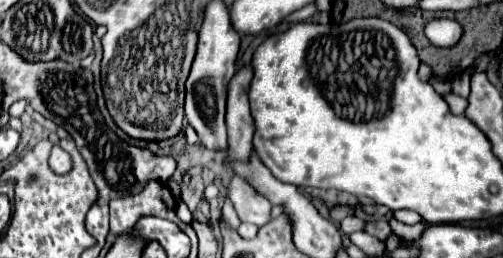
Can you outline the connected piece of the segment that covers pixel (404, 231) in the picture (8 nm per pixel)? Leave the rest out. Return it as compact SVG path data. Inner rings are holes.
M392 219L390 225L392 225L394 233L400 235L402 239L416 239L416 237L420 237L422 229L426 227L426 225L422 225L422 223L418 223L418 225L402 225L402 223L396 221L396 219Z

